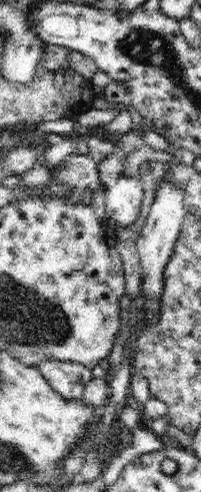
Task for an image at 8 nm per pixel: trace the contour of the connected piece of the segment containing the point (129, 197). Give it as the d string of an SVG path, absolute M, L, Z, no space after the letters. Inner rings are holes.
M120 177L116 185L108 185L103 191L109 219L118 227L132 227L140 219L144 205L144 189L140 180Z

